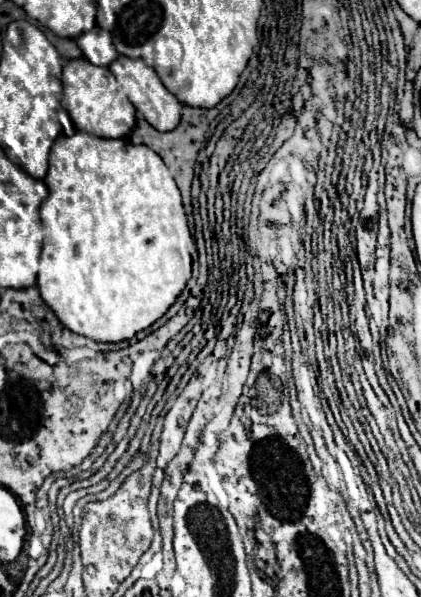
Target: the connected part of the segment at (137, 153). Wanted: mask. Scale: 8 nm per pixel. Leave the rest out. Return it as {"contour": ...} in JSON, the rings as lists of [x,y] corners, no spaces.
{"contour":[[[77,132],[73,136],[59,136],[55,140],[55,146],[49,154],[49,170],[43,178],[47,184],[47,200],[39,206],[39,218],[41,218],[41,254],[39,254],[39,270],[35,286],[41,292],[41,298],[45,304],[55,312],[59,322],[67,326],[71,332],[79,336],[87,336],[95,342],[123,342],[131,340],[137,332],[149,328],[155,320],[159,320],[171,304],[177,300],[177,296],[183,292],[187,280],[191,278],[191,250],[195,248],[195,240],[187,226],[187,216],[181,204],[181,194],[171,178],[167,166],[163,160],[147,146],[135,146],[127,138],[107,140],[97,138],[87,132]]]}

